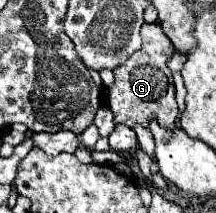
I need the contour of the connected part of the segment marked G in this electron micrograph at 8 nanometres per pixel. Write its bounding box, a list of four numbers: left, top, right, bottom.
[108,23,178,129]

